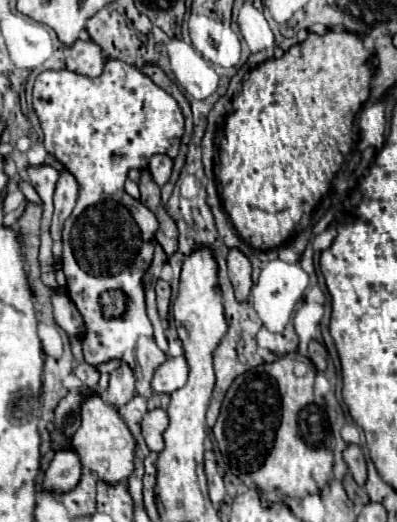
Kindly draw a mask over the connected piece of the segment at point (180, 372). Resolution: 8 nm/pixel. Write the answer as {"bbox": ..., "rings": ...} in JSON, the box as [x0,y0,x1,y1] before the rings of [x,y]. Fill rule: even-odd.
{"bbox":[151,357,189,393],"rings":[[[185,357],[167,359],[163,365],[157,367],[151,381],[151,389],[155,393],[173,393],[187,383],[187,371],[189,367]]]}

